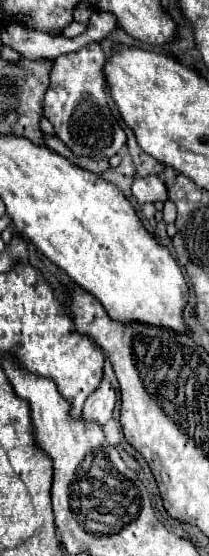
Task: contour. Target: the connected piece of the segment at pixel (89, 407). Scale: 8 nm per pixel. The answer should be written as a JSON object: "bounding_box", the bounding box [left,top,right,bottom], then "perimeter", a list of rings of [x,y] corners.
{"bounding_box":[82,379,116,427],"perimeter":[[[102,379],[96,393],[92,393],[92,397],[88,397],[88,401],[84,403],[82,417],[86,423],[96,423],[102,427],[112,417],[114,405],[116,405],[116,391],[106,379]]]}

